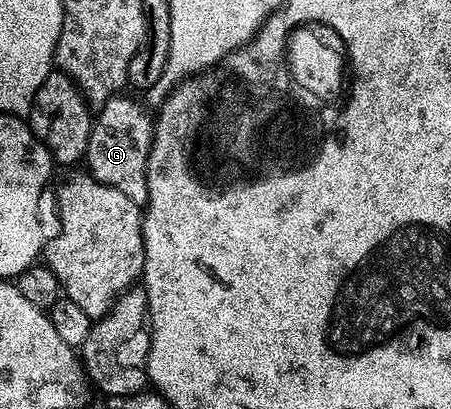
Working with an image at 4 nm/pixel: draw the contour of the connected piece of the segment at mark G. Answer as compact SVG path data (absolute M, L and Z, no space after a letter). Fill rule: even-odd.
M123 93L116 94L115 98L105 101L98 108L91 124L91 136L87 146L85 164L87 163L86 170L97 181L109 185L113 189L121 189L121 193L125 193L125 197L143 205L147 202L147 158L151 148L153 119L150 114L147 116L148 108L142 102L139 104L137 100L126 99L125 96L126 94Z

